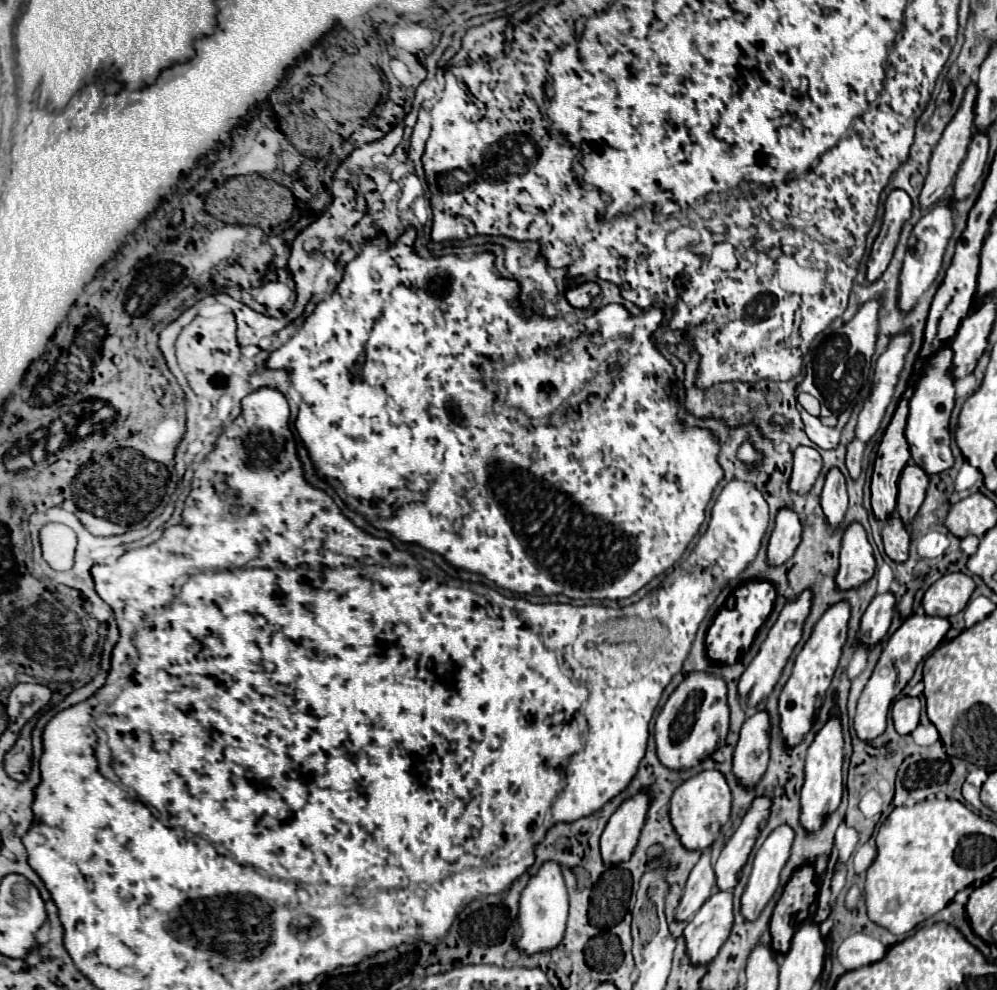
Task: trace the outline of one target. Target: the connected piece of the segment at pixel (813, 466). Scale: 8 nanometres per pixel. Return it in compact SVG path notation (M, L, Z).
M797 447L793 451L793 475L789 481L791 493L807 495L819 477L821 455L813 447Z

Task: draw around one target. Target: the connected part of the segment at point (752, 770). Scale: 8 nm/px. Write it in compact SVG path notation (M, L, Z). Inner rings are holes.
M757 711L741 729L741 739L733 753L733 773L751 791L767 771L769 761L769 715Z

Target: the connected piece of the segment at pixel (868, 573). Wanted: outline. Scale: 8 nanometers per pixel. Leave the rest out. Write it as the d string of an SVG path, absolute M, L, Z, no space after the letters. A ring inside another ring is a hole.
M859 523L847 527L843 535L843 547L839 557L839 571L835 577L837 589L859 589L867 583L875 573L875 557L873 549L867 541L865 529Z

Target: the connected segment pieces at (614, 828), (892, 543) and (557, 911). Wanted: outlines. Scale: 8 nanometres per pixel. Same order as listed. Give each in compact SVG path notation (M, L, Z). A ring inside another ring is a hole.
M639 793L623 801L619 809L611 815L601 835L601 857L605 867L631 859L645 821L647 805L649 805L649 795Z
M889 517L885 521L881 537L883 537L887 557L895 563L905 563L909 551L909 533L903 521L899 517Z
M549 861L545 863L537 875L527 883L527 887L521 893L521 901L519 901L519 927L521 927L521 935L515 941L515 947L519 951L523 951L525 955L535 955L535 953L549 953L553 951L565 933L565 923L567 923L567 887L565 881L561 877L559 865Z

